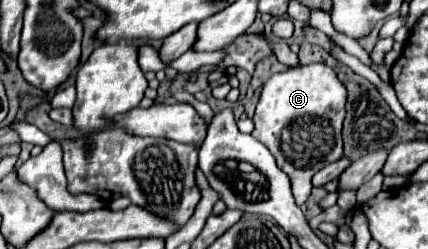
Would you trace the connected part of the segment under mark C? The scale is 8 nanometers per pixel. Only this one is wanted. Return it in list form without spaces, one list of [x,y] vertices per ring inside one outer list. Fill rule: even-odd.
[[[324,63],[300,65],[294,69],[286,69],[282,73],[274,73],[262,87],[258,107],[254,113],[256,127],[252,131],[252,137],[256,137],[260,143],[264,143],[270,149],[278,167],[290,177],[296,205],[302,205],[310,197],[314,173],[320,171],[324,165],[338,161],[342,157],[340,133],[342,133],[342,121],[344,121],[344,101],[346,101],[344,85],[340,85],[332,67]]]

